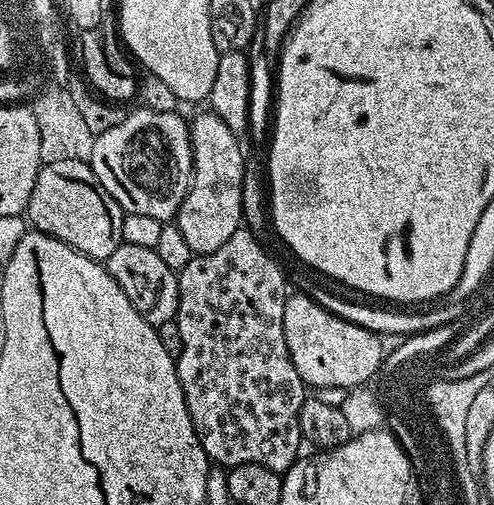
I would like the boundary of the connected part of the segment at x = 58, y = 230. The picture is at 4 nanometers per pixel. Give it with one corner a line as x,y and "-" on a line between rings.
55,158
47,161
32,184
25,217
33,229
68,244
89,258
104,260
116,252
122,241
123,208
100,184
89,161
81,158

